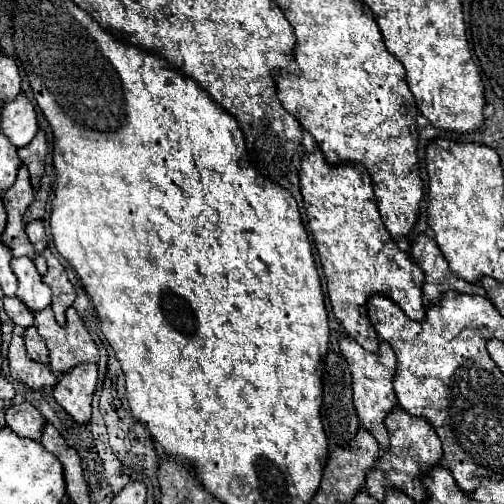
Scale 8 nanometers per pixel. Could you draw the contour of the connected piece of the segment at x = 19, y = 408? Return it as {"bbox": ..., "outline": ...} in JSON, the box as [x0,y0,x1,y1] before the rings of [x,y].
{"bbox":[6,402,44,440],"outline":[[[28,402],[24,404],[14,404],[6,408],[6,424],[24,438],[32,438],[32,440],[40,440],[42,434],[42,426],[44,426],[44,416]]]}

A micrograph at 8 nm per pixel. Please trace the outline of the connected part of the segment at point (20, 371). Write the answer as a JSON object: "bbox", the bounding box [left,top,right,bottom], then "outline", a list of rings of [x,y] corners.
{"bbox":[8,334,58,388],"outline":[[[12,334],[10,348],[8,348],[8,362],[10,362],[12,378],[30,388],[54,386],[58,382],[58,378],[52,374],[48,366],[38,364],[28,358],[26,348],[24,348],[24,338],[20,334]]]}

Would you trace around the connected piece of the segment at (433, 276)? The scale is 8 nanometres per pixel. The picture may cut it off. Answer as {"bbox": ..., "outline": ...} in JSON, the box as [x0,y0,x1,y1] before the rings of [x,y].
{"bbox":[412,236,486,304],"outline":[[[418,236],[412,244],[412,258],[424,270],[426,278],[424,278],[422,290],[424,290],[424,298],[428,304],[438,304],[440,298],[448,290],[486,296],[486,290],[482,288],[482,284],[470,284],[470,282],[464,282],[450,274],[448,262],[432,238]]]}

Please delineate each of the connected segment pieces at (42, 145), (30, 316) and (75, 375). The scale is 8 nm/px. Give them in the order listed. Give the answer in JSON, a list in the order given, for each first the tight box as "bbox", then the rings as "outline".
[{"bbox":[18,130,48,188],"outline":[[[40,130],[28,146],[24,146],[24,148],[18,150],[18,154],[20,154],[22,162],[30,170],[30,182],[32,182],[32,186],[38,188],[40,186],[40,178],[44,174],[44,166],[46,166],[44,160],[48,156],[48,138],[46,138],[46,132]]]},{"bbox":[4,296,34,328],"outline":[[[18,296],[4,298],[4,308],[6,308],[6,314],[14,320],[14,324],[22,328],[28,328],[34,324],[34,312],[30,312],[30,308],[26,308],[26,304],[18,300]]]},{"bbox":[54,364,96,424],"outline":[[[78,364],[70,372],[60,376],[60,382],[54,386],[56,402],[78,422],[86,424],[90,420],[90,404],[96,388],[96,364]]]}]

